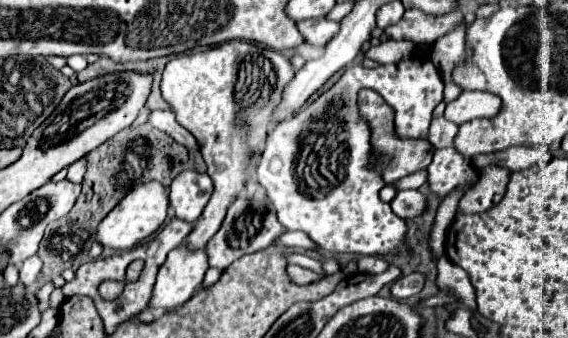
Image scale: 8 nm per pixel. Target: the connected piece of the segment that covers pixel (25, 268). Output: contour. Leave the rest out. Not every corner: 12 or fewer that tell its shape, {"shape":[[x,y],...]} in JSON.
{"shape":[[38,254],[20,266],[20,282],[26,288],[36,282],[42,262]]}

